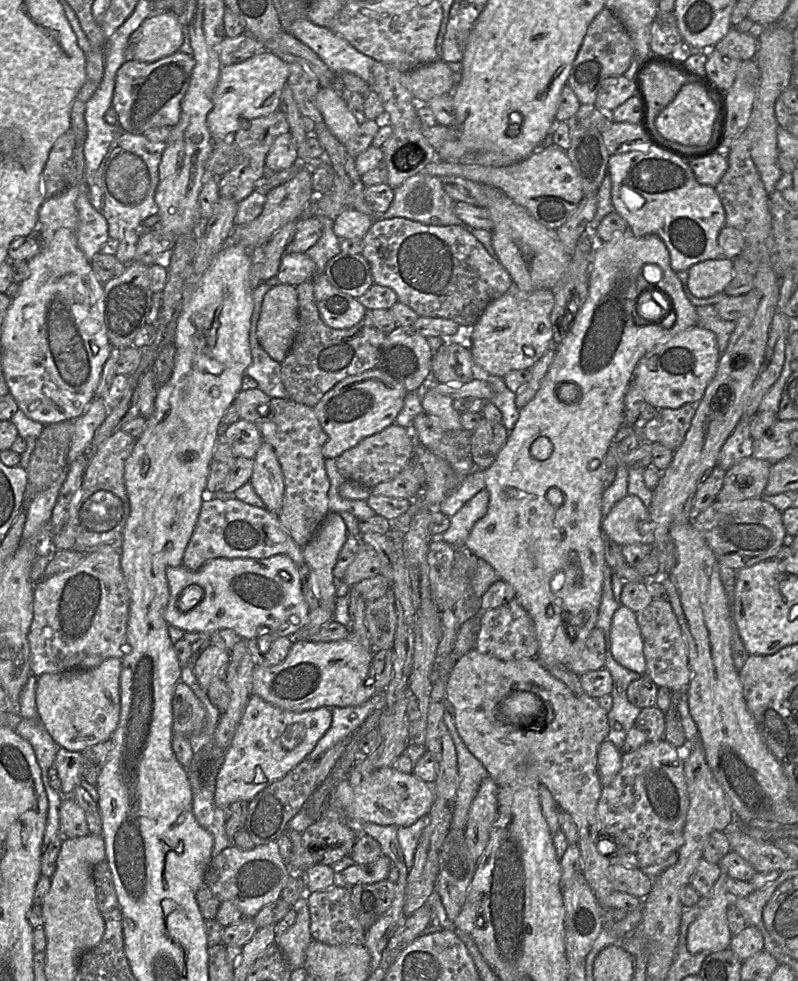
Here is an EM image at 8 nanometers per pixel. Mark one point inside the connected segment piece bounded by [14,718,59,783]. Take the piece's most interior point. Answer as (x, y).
(45, 749)

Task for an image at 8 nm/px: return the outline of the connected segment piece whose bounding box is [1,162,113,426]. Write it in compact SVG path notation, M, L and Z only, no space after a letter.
M74 162L70 186L56 196L47 197L39 209L36 235L40 251L28 261L29 276L20 283L18 295L12 300L1 329L2 369L9 393L18 409L45 426L75 420L86 411L96 396L104 364L113 347L104 322L104 285L77 245L78 214L75 203L79 188L78 166Z

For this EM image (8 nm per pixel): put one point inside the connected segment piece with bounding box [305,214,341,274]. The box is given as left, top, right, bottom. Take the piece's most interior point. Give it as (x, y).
(328, 245)

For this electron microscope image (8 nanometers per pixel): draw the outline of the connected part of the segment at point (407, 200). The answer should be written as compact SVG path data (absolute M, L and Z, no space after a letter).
M425 173L409 177L402 185L394 189L393 201L386 212L376 215L378 218L407 218L426 225L450 226L465 225L454 212L455 201L443 188L442 179Z

